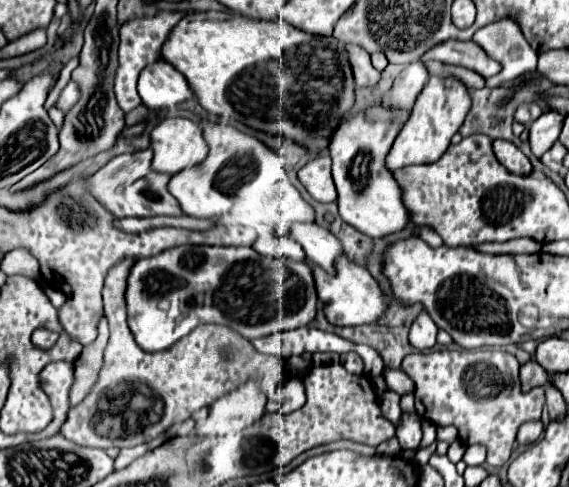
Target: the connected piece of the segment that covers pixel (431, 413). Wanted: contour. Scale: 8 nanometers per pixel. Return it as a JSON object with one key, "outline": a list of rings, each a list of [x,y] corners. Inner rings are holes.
{"outline":[[[450,349],[412,353],[404,357],[402,369],[414,381],[418,415],[436,425],[454,425],[460,433],[460,441],[466,445],[482,443],[488,449],[486,463],[492,467],[500,467],[510,459],[518,427],[524,421],[538,421],[542,417],[544,397],[512,397],[512,391],[520,383],[520,363],[510,353]]]}

